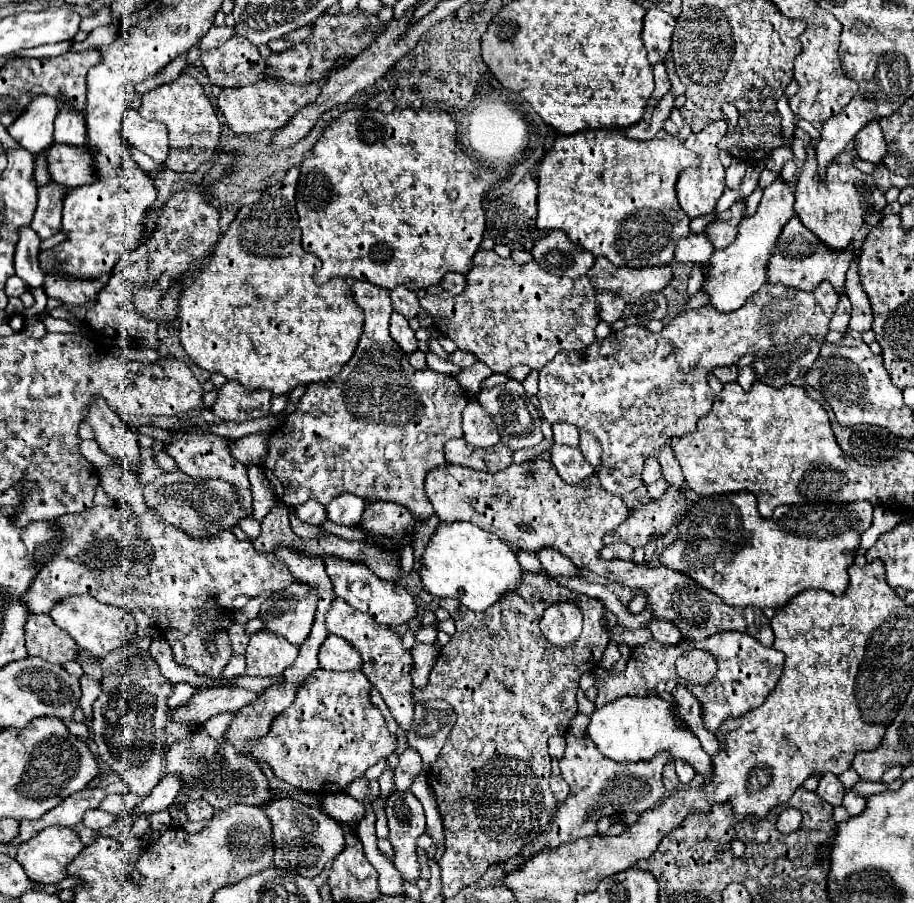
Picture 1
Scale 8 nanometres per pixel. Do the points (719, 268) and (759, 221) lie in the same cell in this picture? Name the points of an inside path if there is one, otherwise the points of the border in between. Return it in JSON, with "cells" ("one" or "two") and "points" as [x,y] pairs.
{"cells":"one","points":[[726,264]]}

